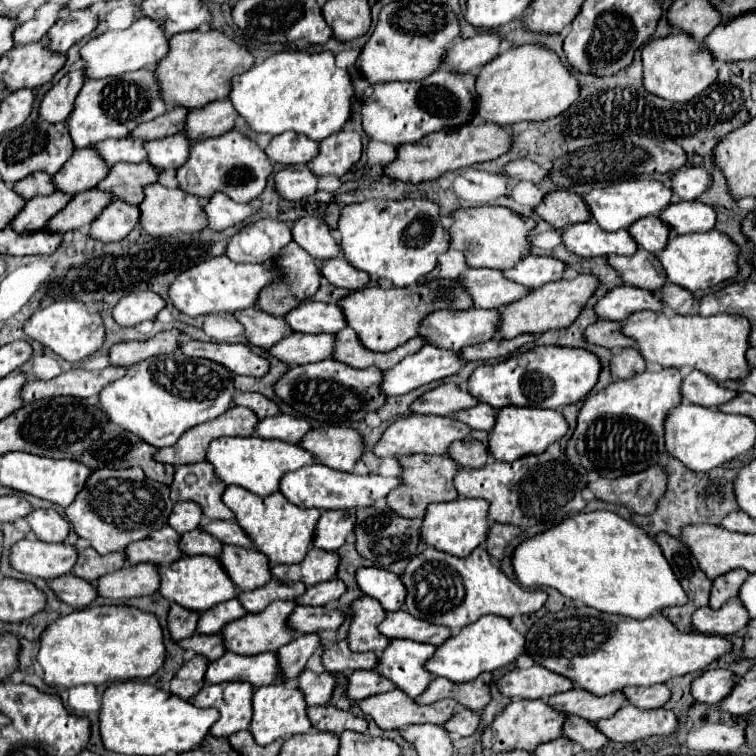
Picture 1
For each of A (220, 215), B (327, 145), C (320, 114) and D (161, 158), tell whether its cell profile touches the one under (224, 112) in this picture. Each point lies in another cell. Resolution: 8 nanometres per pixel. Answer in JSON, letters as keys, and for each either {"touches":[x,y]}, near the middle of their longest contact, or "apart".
{"A":"apart","B":"apart","C":{"touches":[234,107]},"D":{"touches":[188,137]}}

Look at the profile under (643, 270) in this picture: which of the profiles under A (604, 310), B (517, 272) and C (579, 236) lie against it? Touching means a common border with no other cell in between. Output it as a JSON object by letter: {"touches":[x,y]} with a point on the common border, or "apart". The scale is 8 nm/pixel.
{"A":{"touches":[637,287]},"B":"apart","C":{"touches":[623,255]}}

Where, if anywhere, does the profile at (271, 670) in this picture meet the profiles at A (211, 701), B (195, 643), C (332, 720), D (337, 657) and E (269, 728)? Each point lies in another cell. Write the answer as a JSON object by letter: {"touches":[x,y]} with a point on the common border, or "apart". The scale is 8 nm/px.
{"A":{"touches":[232,681]},"B":{"touches":[218,658]},"C":"apart","D":"apart","E":{"touches":[266,685]}}

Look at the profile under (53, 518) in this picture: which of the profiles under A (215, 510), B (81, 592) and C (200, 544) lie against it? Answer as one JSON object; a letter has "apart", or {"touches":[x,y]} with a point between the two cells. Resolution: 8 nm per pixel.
{"A":"apart","B":"apart","C":"apart"}

